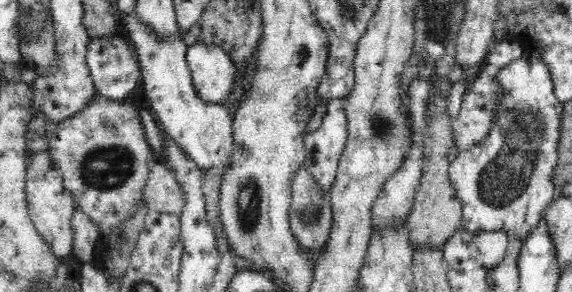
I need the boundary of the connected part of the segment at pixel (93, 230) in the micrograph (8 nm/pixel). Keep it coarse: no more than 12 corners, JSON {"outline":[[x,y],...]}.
{"outline":[[78,208],[72,219],[71,254],[91,263],[99,224]]}

